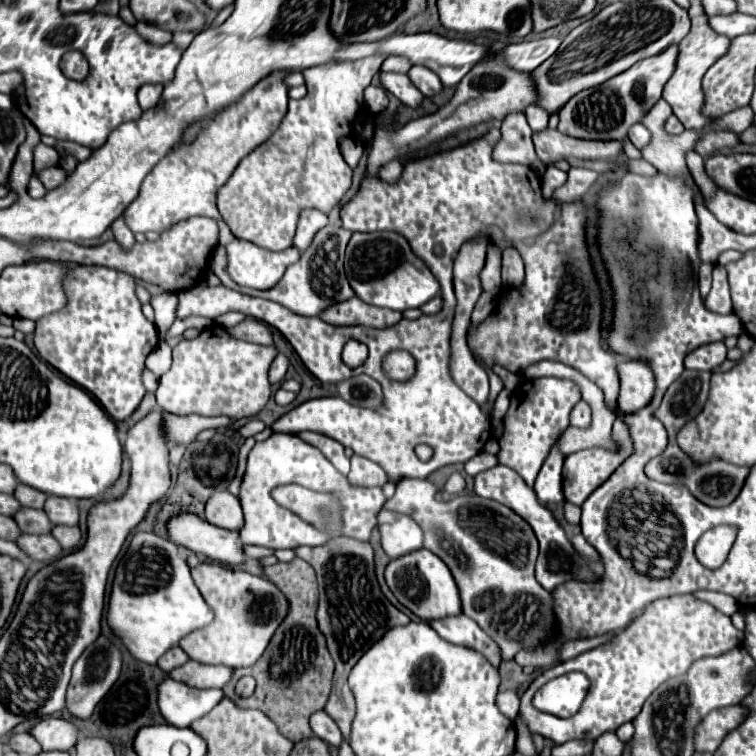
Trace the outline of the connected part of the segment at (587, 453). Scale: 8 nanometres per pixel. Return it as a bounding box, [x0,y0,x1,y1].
[562,420,632,506]

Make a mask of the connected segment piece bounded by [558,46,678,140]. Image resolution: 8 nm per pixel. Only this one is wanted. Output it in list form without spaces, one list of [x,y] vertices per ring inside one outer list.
[[[670,46],[656,56],[636,62],[632,68],[610,78],[608,82],[572,96],[572,100],[566,102],[566,106],[560,110],[558,130],[562,134],[584,140],[624,140],[628,128],[636,124],[660,100],[666,80],[670,80],[674,74],[676,58],[678,46]]]

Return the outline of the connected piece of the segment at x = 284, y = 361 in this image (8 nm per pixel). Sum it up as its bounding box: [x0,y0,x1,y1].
[270,353,289,384]

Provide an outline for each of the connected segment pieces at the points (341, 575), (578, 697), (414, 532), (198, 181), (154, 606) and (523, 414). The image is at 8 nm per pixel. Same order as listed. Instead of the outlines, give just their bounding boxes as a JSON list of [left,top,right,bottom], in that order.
[[294,538,410,738],[532,672,588,716],[378,508,422,558],[124,72,290,234],[106,532,214,664],[496,378,582,486]]

